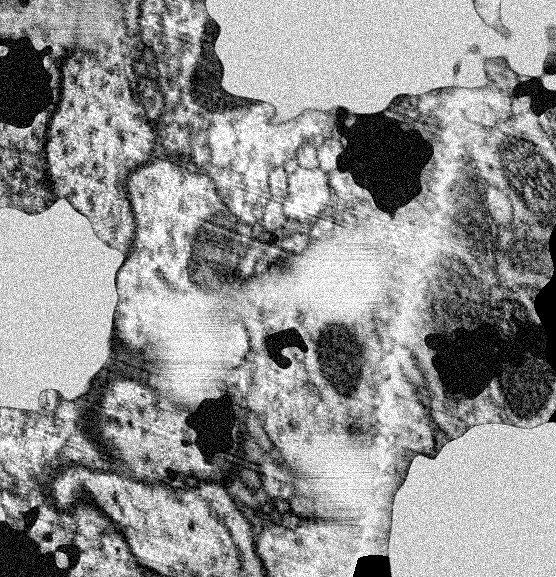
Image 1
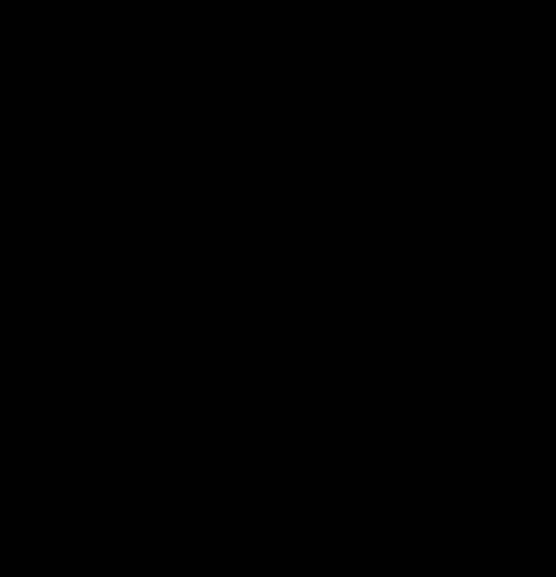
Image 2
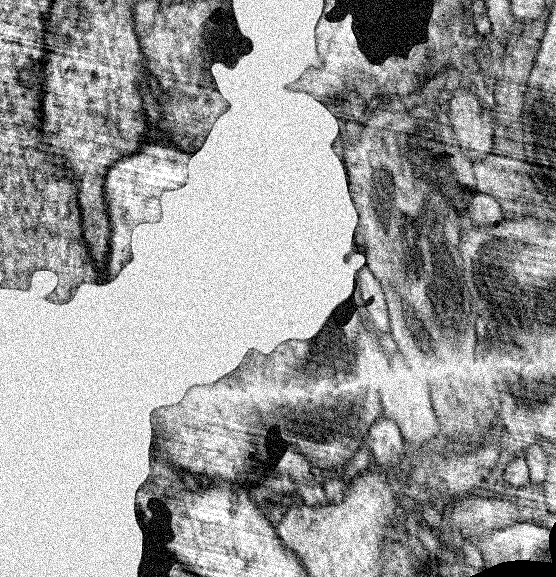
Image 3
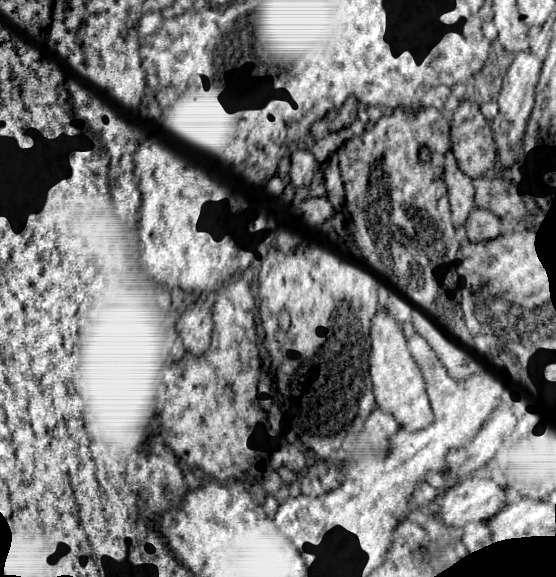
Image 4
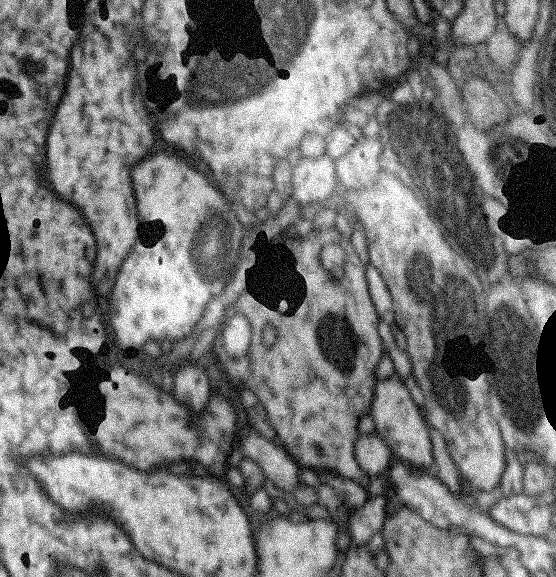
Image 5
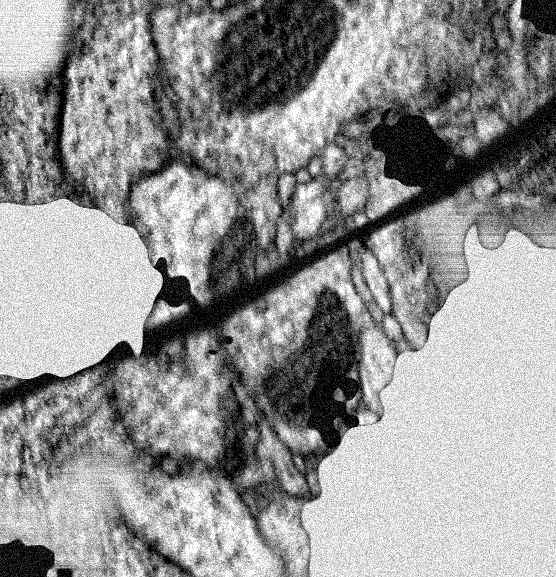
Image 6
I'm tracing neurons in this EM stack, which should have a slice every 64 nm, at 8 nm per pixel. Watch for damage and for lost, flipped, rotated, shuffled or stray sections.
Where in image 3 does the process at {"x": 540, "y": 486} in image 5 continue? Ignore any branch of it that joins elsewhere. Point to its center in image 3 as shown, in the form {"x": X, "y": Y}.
{"x": 537, "y": 459}

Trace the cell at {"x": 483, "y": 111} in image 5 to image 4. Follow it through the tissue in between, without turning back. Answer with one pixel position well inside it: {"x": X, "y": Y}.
{"x": 473, "y": 142}

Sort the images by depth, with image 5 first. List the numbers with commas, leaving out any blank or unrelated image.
5, 1, 6, 3, 4

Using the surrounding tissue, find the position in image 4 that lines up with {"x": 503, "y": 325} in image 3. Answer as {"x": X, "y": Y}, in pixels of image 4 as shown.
{"x": 503, "y": 338}

